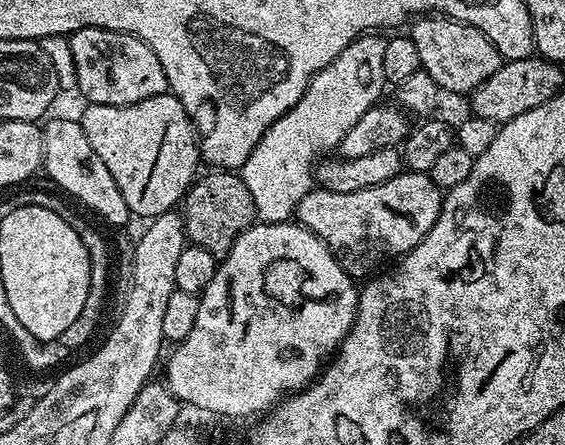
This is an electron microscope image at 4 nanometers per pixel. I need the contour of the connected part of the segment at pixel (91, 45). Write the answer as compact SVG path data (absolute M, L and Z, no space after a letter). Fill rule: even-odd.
M80 27L67 36L67 41L74 52L74 67L78 69L76 91L84 94L88 103L121 107L168 91L166 73L162 73L162 64L154 57L154 49L130 33Z

